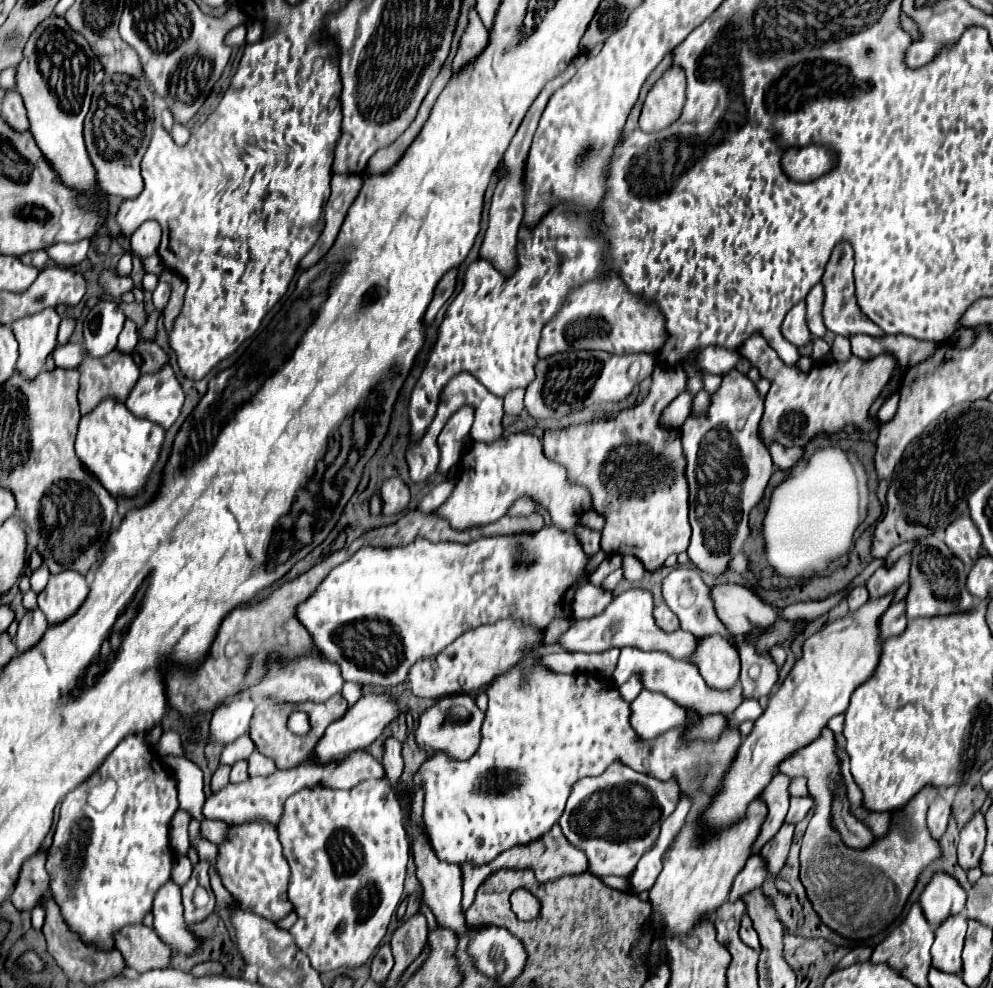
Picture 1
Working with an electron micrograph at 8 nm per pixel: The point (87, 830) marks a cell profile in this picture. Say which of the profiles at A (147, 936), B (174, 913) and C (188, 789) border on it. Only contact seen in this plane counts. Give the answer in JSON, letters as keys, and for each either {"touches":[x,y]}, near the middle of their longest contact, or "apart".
{"A":{"touches":[123,928]},"B":{"touches":[155,894]},"C":{"touches":[173,779]}}

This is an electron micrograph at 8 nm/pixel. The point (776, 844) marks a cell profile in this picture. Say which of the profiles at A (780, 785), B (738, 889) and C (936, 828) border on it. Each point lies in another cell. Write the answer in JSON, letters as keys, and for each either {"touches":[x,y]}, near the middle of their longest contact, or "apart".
{"A":{"touches":[775,834]},"B":{"touches":[766,864]},"C":"apart"}

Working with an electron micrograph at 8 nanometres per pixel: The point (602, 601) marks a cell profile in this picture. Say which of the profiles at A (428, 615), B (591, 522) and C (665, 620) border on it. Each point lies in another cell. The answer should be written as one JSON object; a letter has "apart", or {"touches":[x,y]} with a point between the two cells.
{"A":{"touches":[571,600]},"B":"apart","C":"apart"}

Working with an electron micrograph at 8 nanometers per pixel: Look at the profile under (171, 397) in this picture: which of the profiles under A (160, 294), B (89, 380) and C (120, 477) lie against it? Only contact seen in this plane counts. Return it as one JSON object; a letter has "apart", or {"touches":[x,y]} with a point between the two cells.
{"A":"apart","B":{"touches":[131,388]},"C":{"touches":[143,418]}}

